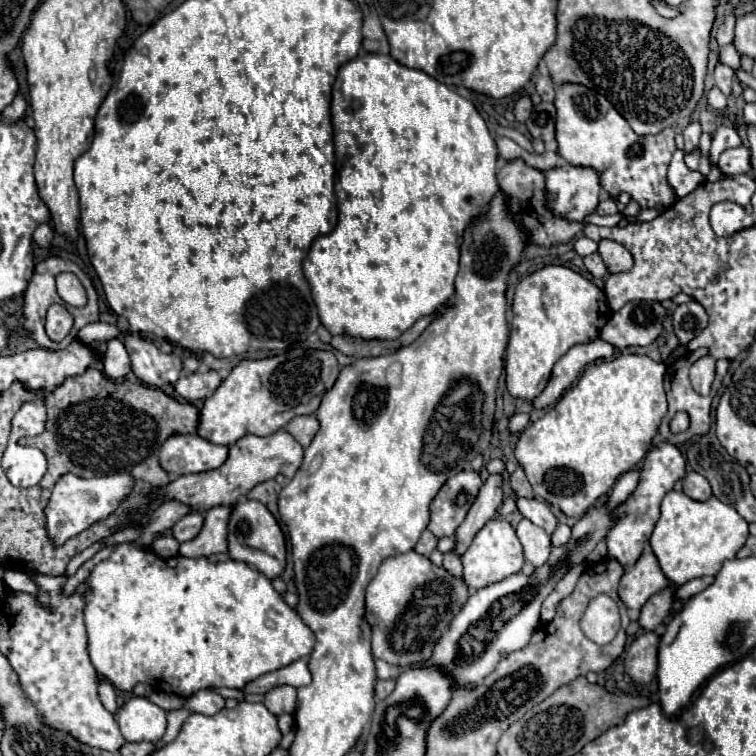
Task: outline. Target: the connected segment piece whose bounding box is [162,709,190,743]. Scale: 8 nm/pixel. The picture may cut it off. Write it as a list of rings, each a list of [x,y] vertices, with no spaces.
[[[176,709],[176,711],[168,713],[168,729],[166,729],[166,735],[162,737],[164,743],[170,743],[176,739],[176,735],[178,735],[182,723],[188,719],[188,715],[190,715],[188,709]]]

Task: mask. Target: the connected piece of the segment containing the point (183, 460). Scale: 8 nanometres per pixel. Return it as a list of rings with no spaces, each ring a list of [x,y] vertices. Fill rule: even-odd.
[[[172,435],[160,451],[160,465],[168,473],[188,475],[218,469],[228,457],[228,447],[214,445],[198,435]]]

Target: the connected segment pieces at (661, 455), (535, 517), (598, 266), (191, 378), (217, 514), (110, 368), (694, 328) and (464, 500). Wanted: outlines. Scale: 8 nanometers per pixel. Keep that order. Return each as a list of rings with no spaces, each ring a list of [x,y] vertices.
[[[662,441],[662,443],[654,445],[652,451],[648,451],[648,455],[638,471],[640,471],[640,481],[638,481],[634,493],[612,511],[614,525],[612,525],[610,533],[606,535],[608,555],[612,559],[616,559],[622,567],[634,565],[640,559],[640,555],[644,553],[646,543],[652,535],[652,529],[660,517],[660,511],[658,511],[660,501],[668,491],[674,489],[674,483],[686,475],[686,461],[676,445]]]
[[[516,499],[516,501],[518,501],[518,511],[526,519],[530,519],[534,525],[540,525],[548,535],[554,533],[558,519],[546,503],[540,503],[540,501],[534,501],[534,499]]]
[[[592,253],[590,257],[584,257],[584,265],[594,277],[604,277],[604,273],[606,273],[606,265],[604,265],[604,261],[598,253]]]
[[[200,369],[192,375],[182,375],[176,385],[174,385],[174,395],[184,397],[190,403],[202,401],[208,395],[212,395],[216,391],[216,387],[220,385],[222,377],[216,371],[210,369]]]
[[[214,507],[206,513],[204,527],[192,541],[180,545],[182,557],[208,557],[214,553],[228,551],[226,545],[226,525],[228,525],[230,507]]]
[[[118,339],[108,341],[108,351],[102,361],[102,367],[104,367],[104,373],[114,381],[124,379],[130,373],[130,357],[122,341]]]
[[[698,301],[682,303],[676,307],[676,311],[672,315],[672,323],[674,323],[674,331],[678,335],[678,341],[686,345],[698,333],[702,333],[702,329],[708,325],[708,313]]]
[[[464,469],[452,475],[430,505],[428,529],[436,537],[454,537],[458,525],[470,511],[480,485],[482,479],[474,469]]]

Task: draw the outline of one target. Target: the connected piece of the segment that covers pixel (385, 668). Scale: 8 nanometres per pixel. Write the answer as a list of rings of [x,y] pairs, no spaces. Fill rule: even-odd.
[[[376,659],[376,675],[380,679],[392,679],[392,677],[398,677],[398,673],[402,673],[404,669],[402,667],[394,667],[394,665],[388,665],[386,661],[382,659]]]

